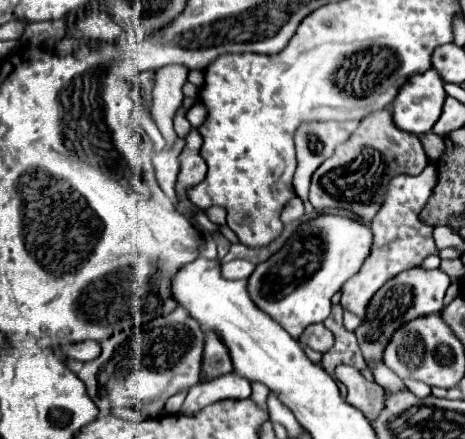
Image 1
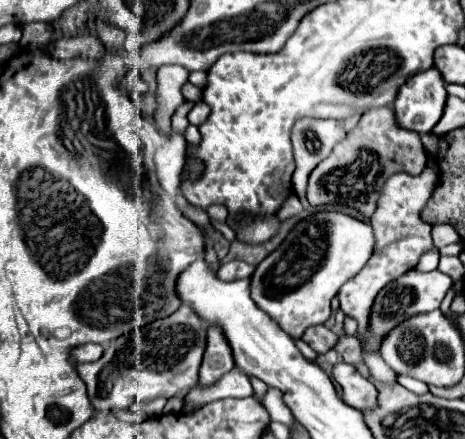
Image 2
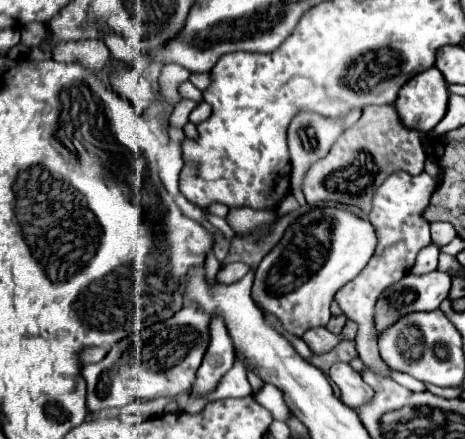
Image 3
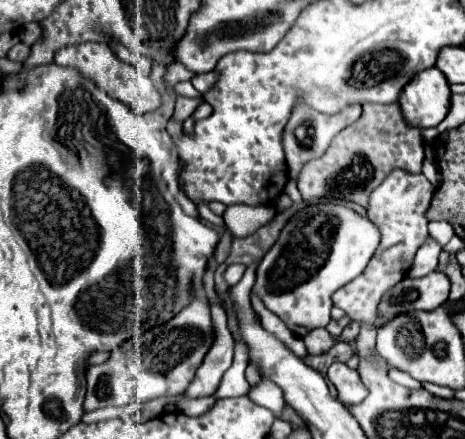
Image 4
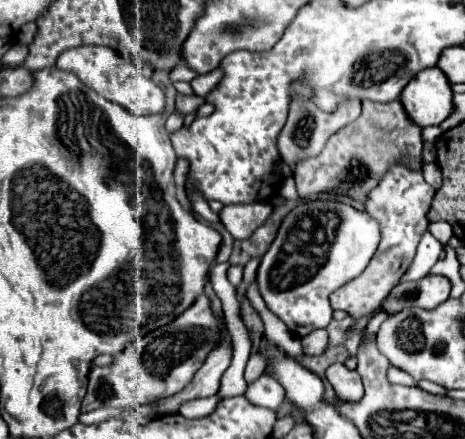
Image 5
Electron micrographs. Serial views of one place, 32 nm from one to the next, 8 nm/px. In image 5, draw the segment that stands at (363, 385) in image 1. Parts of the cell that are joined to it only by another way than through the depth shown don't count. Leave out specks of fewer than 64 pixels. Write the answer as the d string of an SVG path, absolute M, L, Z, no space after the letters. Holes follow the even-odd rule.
M332 364L326 370L326 378L342 402L358 402L364 396L360 374L348 370L344 364Z

